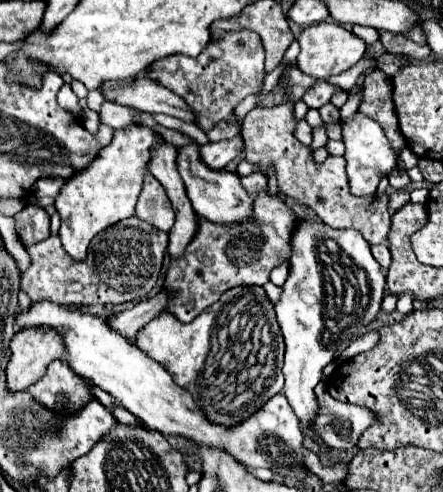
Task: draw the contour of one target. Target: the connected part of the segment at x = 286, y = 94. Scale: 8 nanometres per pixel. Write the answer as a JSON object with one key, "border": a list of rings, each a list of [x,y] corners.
{"border":[[[291,66],[283,78],[279,80],[277,88],[273,92],[269,92],[267,96],[261,96],[257,100],[257,106],[261,108],[273,108],[285,102],[299,102],[303,98],[303,94],[317,82],[317,78],[303,74],[297,66]]]}

